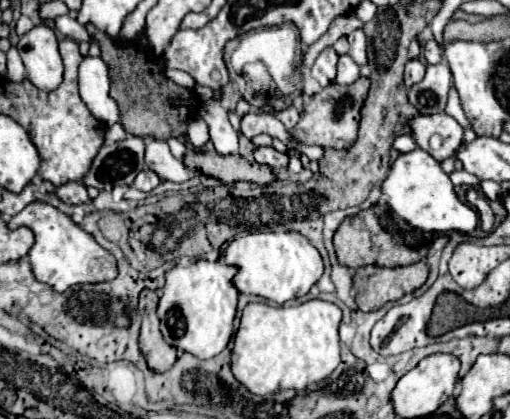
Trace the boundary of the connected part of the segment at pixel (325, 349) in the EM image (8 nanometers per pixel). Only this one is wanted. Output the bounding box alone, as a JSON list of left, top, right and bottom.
[234,299,340,395]

